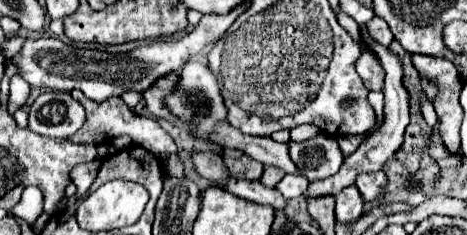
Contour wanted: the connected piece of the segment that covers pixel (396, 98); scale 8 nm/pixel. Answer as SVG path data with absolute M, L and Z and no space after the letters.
M362 27L362 35L364 35L364 41L370 45L370 49L378 55L378 59L380 59L380 63L382 63L382 67L384 67L384 71L386 71L386 85L384 85L384 97L386 97L386 105L384 105L384 125L382 125L382 129L378 129L380 133L374 133L374 137L370 137L370 141L366 141L366 145L360 145L360 149L358 149L356 153L352 153L352 155L346 157L342 169L340 169L336 175L326 177L326 179L322 179L322 181L310 183L310 187L308 187L308 191L306 191L306 197L336 195L336 193L340 193L344 187L354 185L358 175L380 171L382 165L396 153L396 149L400 149L402 137L404 137L404 129L406 129L406 125L410 123L410 119L408 119L408 91L406 91L404 85L402 85L402 65L400 65L400 61L390 53L388 47L382 47L382 45L378 45L376 41L372 41L364 27Z

